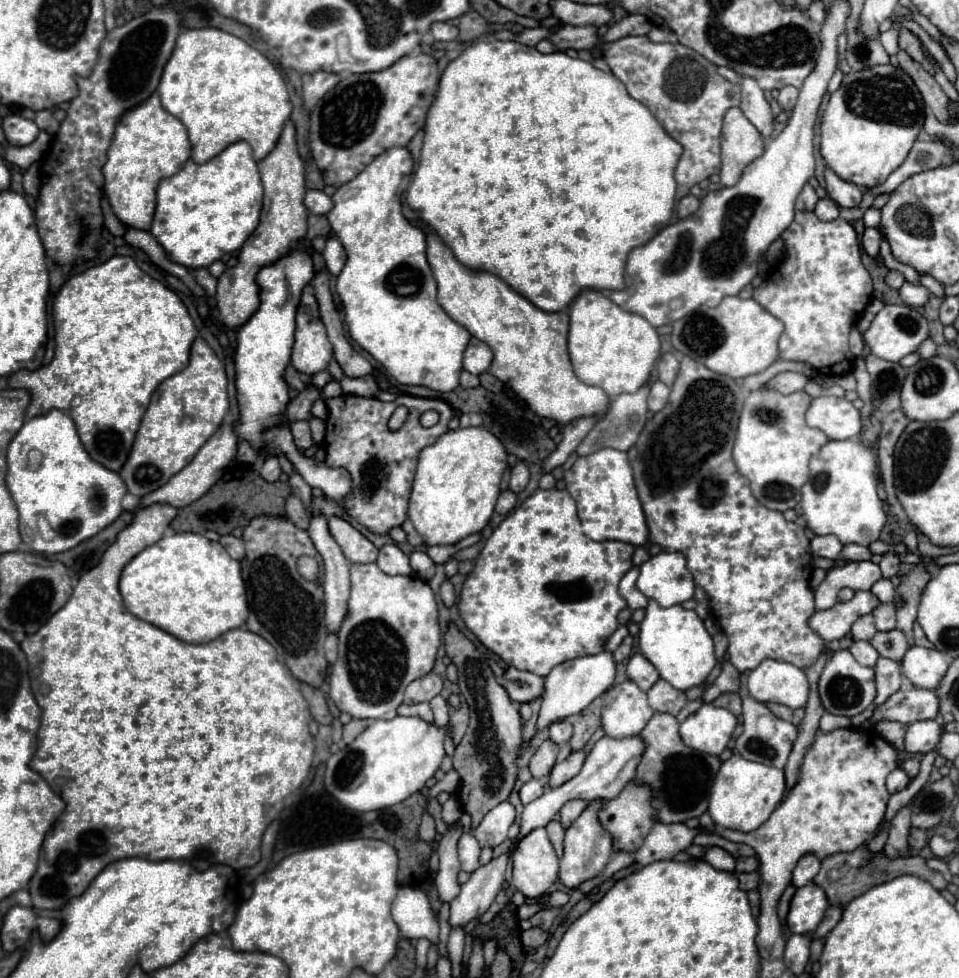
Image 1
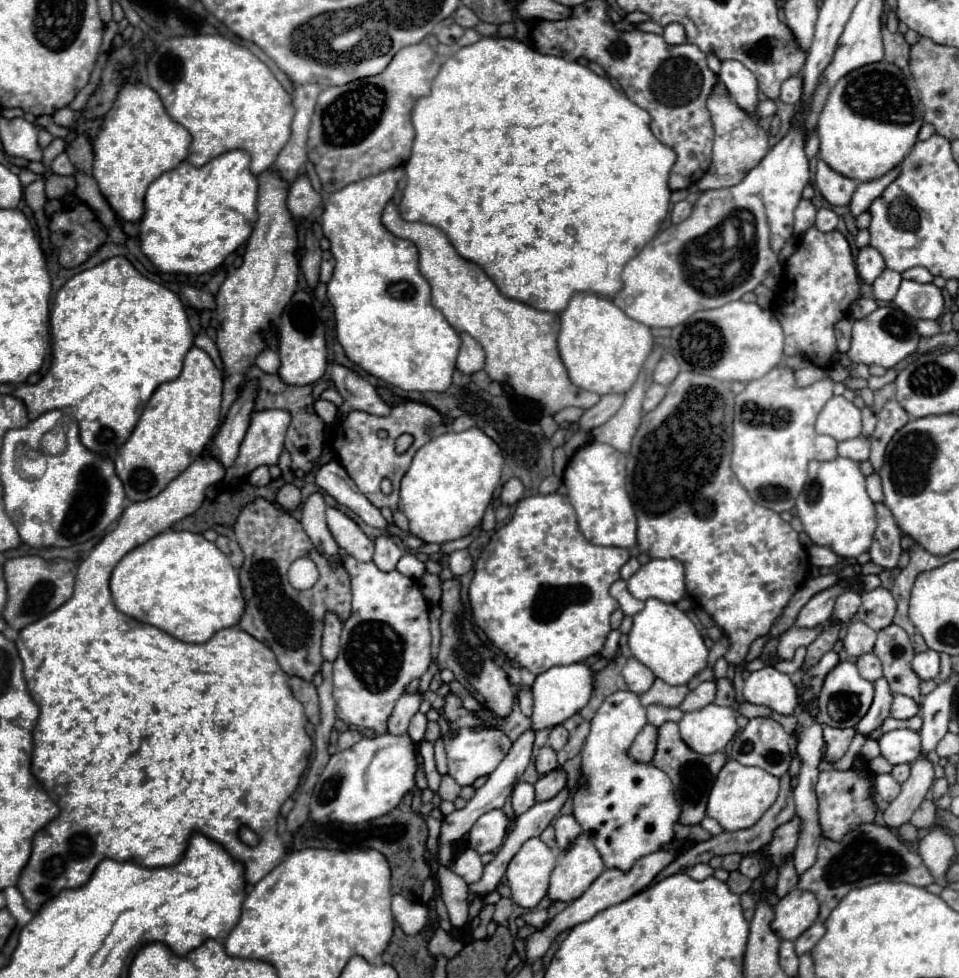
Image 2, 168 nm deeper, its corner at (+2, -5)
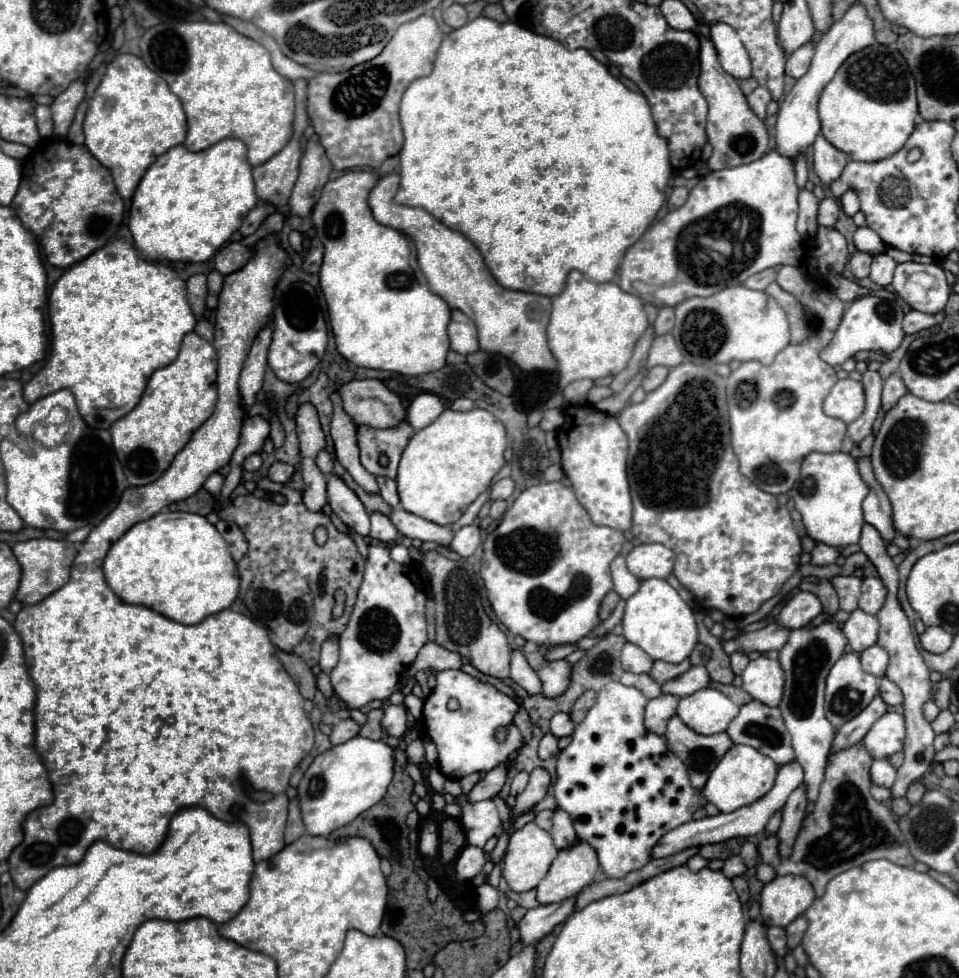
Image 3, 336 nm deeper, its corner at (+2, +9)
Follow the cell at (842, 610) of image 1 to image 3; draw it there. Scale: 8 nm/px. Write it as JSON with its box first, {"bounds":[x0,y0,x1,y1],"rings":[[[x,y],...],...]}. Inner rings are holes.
{"bounds":[722,621,788,655],"rings":[[[770,621],[764,629],[760,631],[748,631],[748,633],[740,633],[728,641],[722,641],[722,649],[732,655],[736,651],[750,655],[752,651],[758,653],[766,653],[770,649],[782,649],[782,645],[786,643],[788,637],[788,629],[778,629],[778,625],[774,625],[774,621]]]}

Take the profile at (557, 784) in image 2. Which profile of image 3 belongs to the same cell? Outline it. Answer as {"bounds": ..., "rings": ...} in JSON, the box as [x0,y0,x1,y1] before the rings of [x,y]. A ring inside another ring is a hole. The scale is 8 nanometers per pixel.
{"bounds":[512,769,550,815],"rings":[[[534,769],[530,773],[530,781],[526,789],[516,797],[516,805],[512,807],[512,815],[522,815],[528,809],[532,809],[536,803],[540,803],[546,795],[546,789],[550,785],[550,775],[546,769]]]}

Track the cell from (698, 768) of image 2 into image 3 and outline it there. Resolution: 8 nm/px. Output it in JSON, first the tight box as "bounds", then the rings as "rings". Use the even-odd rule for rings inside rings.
{"bounds":[664,715,732,789],"rings":[[[678,715],[668,721],[664,737],[670,751],[676,753],[688,765],[690,781],[698,789],[704,787],[708,775],[714,771],[724,753],[732,747],[732,739],[728,737],[728,733],[700,735],[686,727]]]}

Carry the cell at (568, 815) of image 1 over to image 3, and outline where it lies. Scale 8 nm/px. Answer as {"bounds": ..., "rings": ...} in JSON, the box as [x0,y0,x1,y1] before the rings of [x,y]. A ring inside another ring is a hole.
{"bounds":[550,809,578,849],"rings":[[[562,809],[554,811],[554,827],[552,827],[550,835],[558,849],[568,849],[578,841],[576,833],[574,833],[574,825],[566,811],[562,811]]]}

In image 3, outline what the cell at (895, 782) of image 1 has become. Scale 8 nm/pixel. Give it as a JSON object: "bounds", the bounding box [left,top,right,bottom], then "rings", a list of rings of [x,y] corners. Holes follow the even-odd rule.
{"bounds":[870,759,896,787],"rings":[[[876,759],[876,761],[872,763],[870,777],[872,777],[872,783],[874,783],[874,785],[892,787],[894,781],[896,781],[896,769],[894,769],[888,761],[884,761],[884,759]]]}

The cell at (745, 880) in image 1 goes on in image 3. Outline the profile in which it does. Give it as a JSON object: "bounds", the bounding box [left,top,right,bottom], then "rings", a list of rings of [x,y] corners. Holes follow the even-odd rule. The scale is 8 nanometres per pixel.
{"bounds":[722,855,746,879],"rings":[[[734,855],[734,857],[730,857],[730,859],[726,859],[726,861],[724,861],[722,873],[724,873],[728,879],[738,877],[738,875],[742,875],[744,871],[746,871],[746,865],[744,865],[744,861],[742,861],[742,857],[740,857],[740,855]]]}

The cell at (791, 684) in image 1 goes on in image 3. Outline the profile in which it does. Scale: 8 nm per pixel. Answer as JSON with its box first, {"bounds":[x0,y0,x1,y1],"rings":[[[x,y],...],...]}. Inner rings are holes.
{"bounds":[742,655,782,707],"rings":[[[760,655],[758,659],[750,661],[742,673],[742,689],[756,701],[776,707],[782,699],[782,667],[778,661]]]}

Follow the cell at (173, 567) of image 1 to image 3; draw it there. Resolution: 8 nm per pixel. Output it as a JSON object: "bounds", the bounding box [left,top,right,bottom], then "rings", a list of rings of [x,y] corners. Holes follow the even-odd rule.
{"bounds":[102,511,240,625],"rings":[[[184,511],[158,513],[130,527],[108,549],[106,559],[102,563],[102,571],[108,581],[108,587],[122,601],[132,605],[144,605],[184,625],[196,625],[208,615],[228,609],[234,603],[238,595],[238,585],[240,585],[236,563],[230,557],[226,549],[226,541],[222,541],[222,535],[216,531],[216,527],[210,525],[206,517],[196,513],[184,513]]]}

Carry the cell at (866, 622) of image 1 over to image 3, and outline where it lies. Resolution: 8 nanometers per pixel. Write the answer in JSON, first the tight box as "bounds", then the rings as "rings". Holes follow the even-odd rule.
{"bounds":[842,609,878,653],"rings":[[[856,609],[850,613],[850,619],[844,623],[842,631],[848,637],[852,651],[862,653],[878,639],[878,619],[874,615],[864,613],[862,609]]]}

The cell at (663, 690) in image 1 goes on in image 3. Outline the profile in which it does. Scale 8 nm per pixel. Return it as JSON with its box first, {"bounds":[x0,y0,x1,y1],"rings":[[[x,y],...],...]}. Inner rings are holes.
{"bounds":[650,659,690,685],"rings":[[[684,659],[684,661],[678,663],[678,665],[666,663],[666,661],[654,661],[654,667],[652,667],[650,675],[662,685],[664,681],[670,681],[670,679],[682,675],[686,669],[690,669],[690,659]]]}

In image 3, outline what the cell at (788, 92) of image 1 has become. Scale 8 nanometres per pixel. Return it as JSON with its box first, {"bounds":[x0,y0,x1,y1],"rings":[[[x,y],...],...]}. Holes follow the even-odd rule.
{"bounds":[786,41,814,79],"rings":[[[812,41],[806,43],[806,45],[802,45],[800,49],[796,49],[796,51],[788,57],[788,61],[786,61],[786,75],[794,77],[794,79],[802,77],[802,75],[808,71],[808,67],[810,67],[812,55],[814,55],[814,43],[812,43]]]}

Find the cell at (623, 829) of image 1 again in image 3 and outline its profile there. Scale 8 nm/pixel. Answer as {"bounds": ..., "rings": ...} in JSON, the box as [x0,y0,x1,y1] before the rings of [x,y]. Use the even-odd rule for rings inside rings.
{"bounds":[552,681,704,879],"rings":[[[610,681],[598,693],[596,705],[576,725],[570,745],[560,751],[556,761],[556,783],[552,789],[558,809],[570,815],[578,839],[596,851],[602,873],[612,879],[622,879],[630,871],[642,869],[652,859],[652,849],[662,835],[690,821],[704,801],[702,791],[690,785],[686,765],[668,749],[666,739],[644,727],[646,703],[648,699],[636,687]]]}

